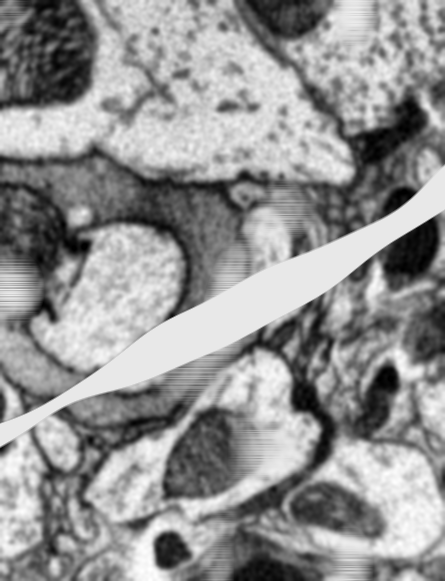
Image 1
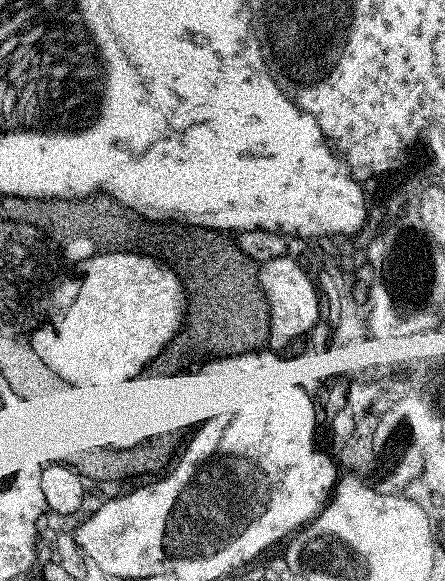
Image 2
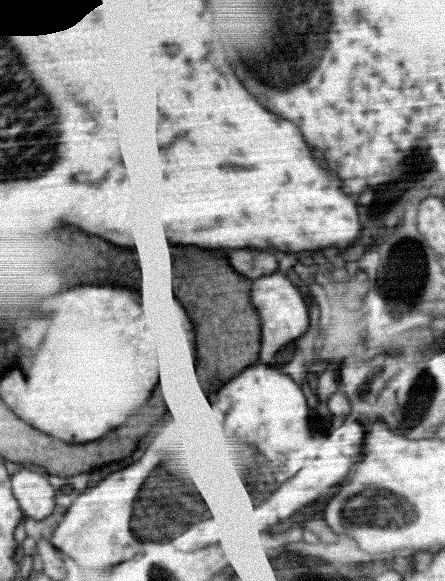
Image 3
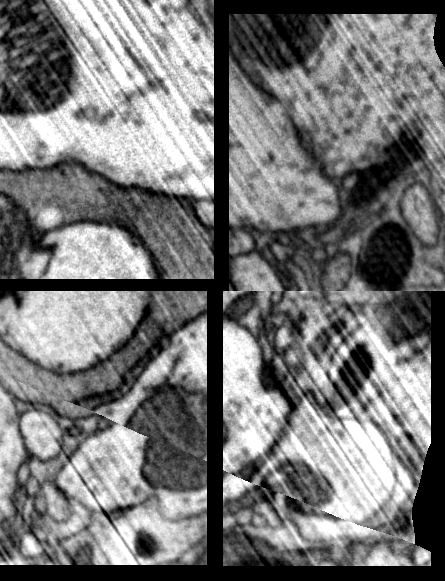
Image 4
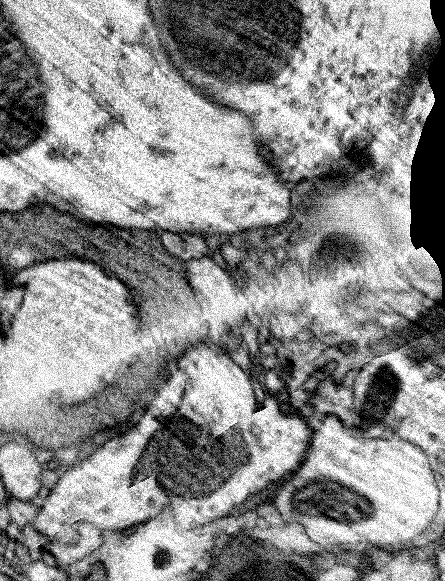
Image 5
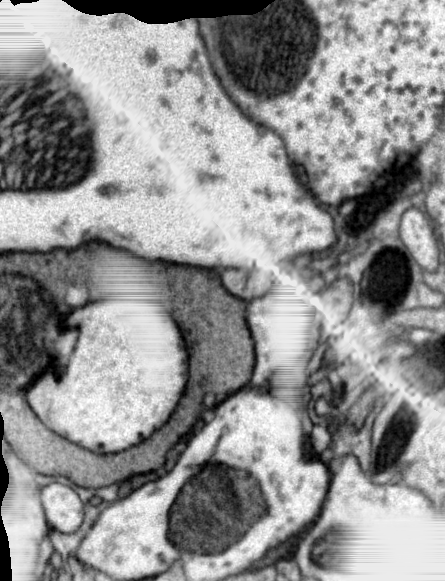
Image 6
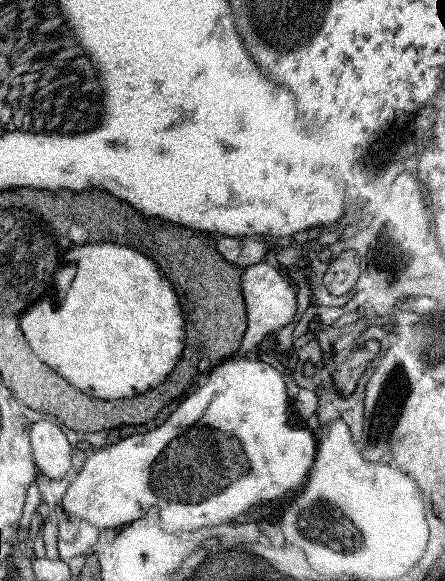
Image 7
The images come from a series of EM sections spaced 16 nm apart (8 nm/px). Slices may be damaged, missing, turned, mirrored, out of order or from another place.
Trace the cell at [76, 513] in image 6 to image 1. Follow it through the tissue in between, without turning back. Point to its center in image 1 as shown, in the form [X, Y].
[61, 445]

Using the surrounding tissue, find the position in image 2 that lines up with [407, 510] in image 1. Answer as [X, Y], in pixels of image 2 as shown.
[395, 557]

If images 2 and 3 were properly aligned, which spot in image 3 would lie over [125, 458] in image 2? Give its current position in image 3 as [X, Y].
[91, 450]

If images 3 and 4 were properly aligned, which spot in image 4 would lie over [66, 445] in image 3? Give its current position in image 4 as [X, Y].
[52, 375]

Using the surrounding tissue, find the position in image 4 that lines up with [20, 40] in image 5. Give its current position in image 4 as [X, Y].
[45, 2]

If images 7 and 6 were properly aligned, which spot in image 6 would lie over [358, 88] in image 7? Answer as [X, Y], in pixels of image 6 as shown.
[352, 130]

